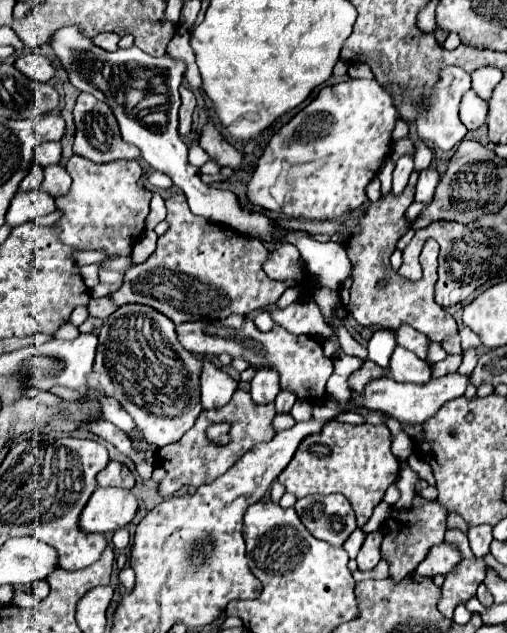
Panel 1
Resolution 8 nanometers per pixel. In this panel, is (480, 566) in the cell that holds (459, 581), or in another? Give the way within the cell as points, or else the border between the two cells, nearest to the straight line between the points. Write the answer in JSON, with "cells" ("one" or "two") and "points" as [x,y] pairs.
{"cells":"one","points":[[468,576]]}

